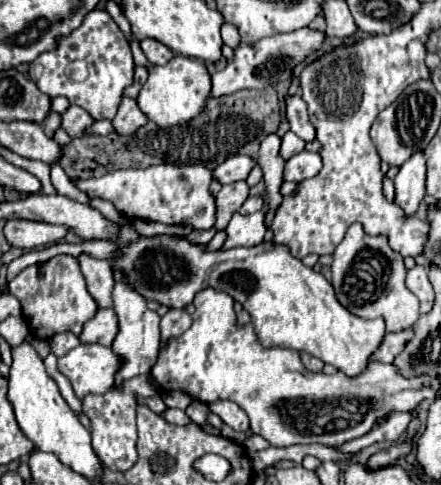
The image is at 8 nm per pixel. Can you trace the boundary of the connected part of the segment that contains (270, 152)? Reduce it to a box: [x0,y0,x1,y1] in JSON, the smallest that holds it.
[258,134,286,226]

